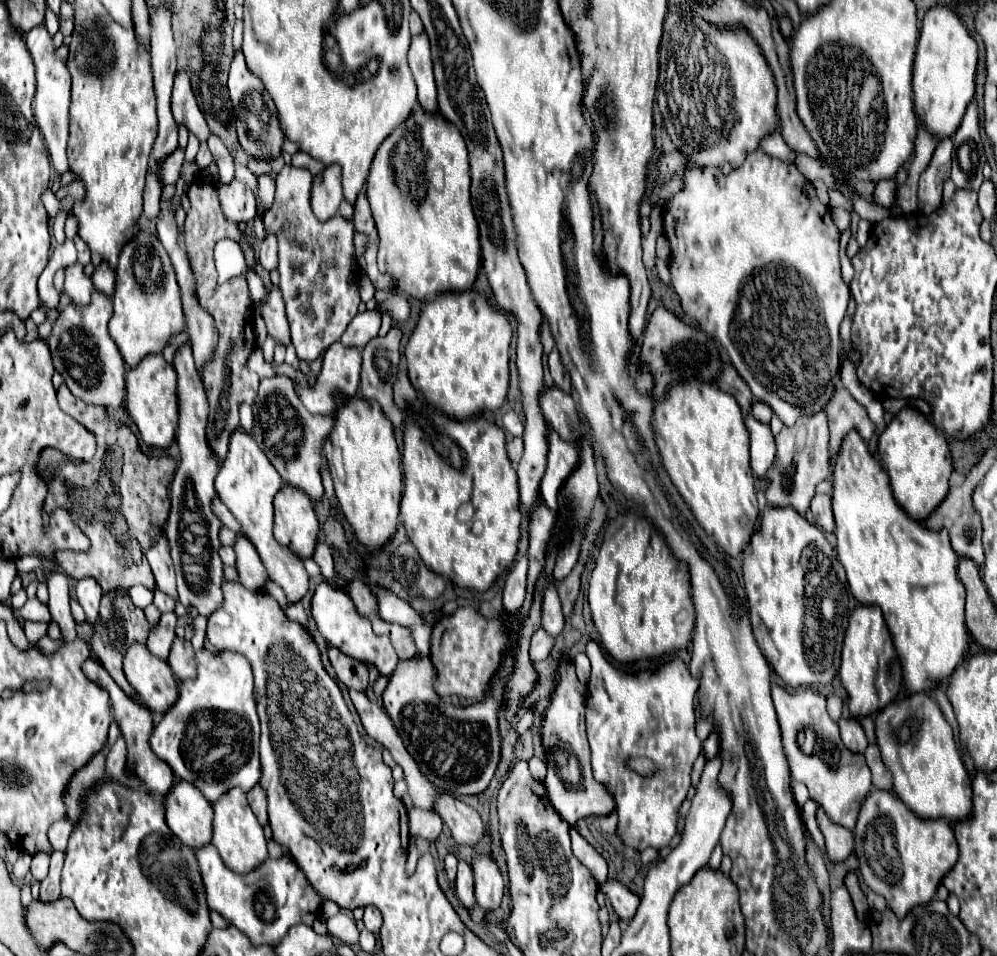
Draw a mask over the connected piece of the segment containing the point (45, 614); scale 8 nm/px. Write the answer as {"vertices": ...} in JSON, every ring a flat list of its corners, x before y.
{"vertices":[[30,599,22,609,12,609,16,617,24,617,30,621,42,621,42,623,50,623,52,615,46,603,40,603,38,599]]}

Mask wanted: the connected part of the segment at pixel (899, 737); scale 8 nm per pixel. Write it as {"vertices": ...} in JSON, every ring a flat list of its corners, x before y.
{"vertices":[[912,693,902,699,896,699,884,711,874,715,876,721,876,739,882,751,882,759,886,769,892,773,892,789,894,793,922,819,966,819,972,813,972,787,970,773,966,771,962,757,958,753,952,727,944,719,940,707,928,693]]}

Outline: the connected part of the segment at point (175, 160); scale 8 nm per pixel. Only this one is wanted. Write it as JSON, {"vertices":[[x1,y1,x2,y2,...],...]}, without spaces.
{"vertices":[[176,149,172,155,168,155,168,159,164,159,164,163,160,163,160,181,164,185,176,185,182,161,184,161,184,151]]}

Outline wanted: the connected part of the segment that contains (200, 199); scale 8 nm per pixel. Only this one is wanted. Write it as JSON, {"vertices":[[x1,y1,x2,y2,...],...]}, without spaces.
{"vertices":[[198,177,196,183,192,183,188,187,188,197,190,197,190,213,186,217,186,223,184,223,184,243,186,243,186,249,188,249,188,257,190,261,214,261,214,245,218,239,234,239,242,245,242,251,244,251,244,257,248,261,248,265,254,269,254,251,252,247,248,245,248,241,244,239,242,231,228,223,222,209,220,209,220,201,218,201,218,193,216,193,216,185]]}

